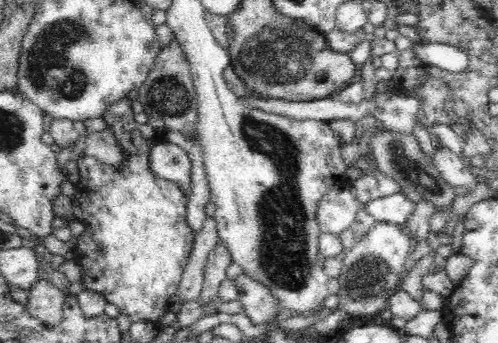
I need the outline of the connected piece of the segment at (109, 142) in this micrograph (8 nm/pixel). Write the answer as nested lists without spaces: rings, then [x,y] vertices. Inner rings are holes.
[[[107,126],[103,131],[90,131],[84,136],[83,155],[110,166],[118,166],[123,161],[123,148],[117,145],[111,126]]]

